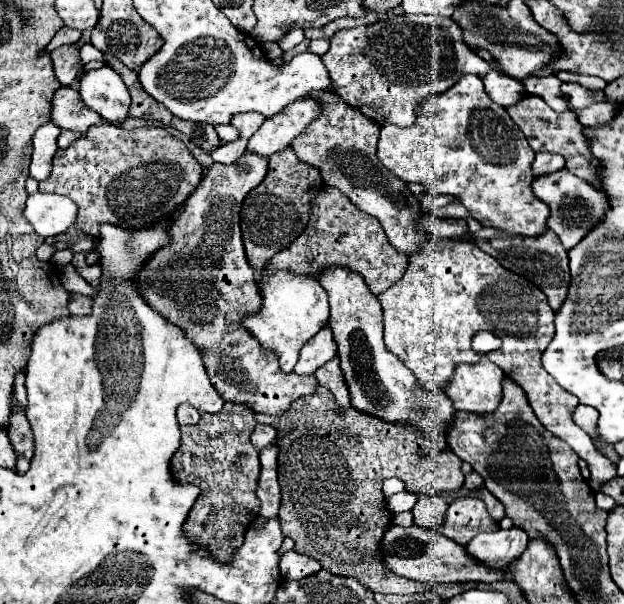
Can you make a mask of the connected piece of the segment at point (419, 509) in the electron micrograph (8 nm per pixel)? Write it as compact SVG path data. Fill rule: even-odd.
M458 490L454 494L442 494L442 496L418 496L416 506L412 508L414 524L430 530L440 528L440 524L446 520L446 510L450 502L462 494L466 494L466 490Z

